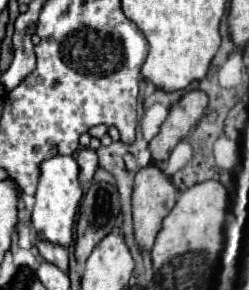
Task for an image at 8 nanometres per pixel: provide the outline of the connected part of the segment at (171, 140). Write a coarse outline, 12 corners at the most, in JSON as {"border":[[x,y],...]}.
{"border":[[190,91],[170,107],[160,133],[148,143],[156,163],[188,137],[208,105]]}

